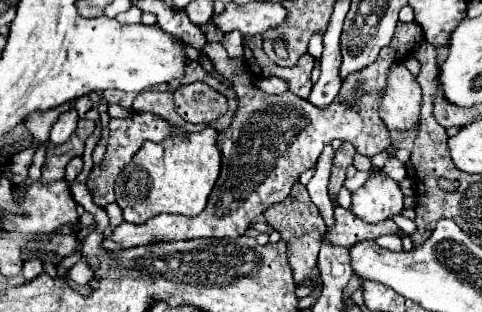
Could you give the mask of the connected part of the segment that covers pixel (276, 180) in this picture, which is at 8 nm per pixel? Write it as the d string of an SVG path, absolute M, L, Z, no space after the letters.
M399 22L397 24L397 32L395 32L395 36L393 36L393 40L391 40L391 44L387 46L387 48L383 48L381 50L381 54L379 54L379 58L371 64L371 66L367 66L367 68L363 68L363 70L359 70L359 72L355 72L355 74L351 74L349 78L347 78L347 82L343 82L343 86L341 86L341 90L339 90L339 94L337 94L337 98L333 101L333 104L329 106L329 108L325 108L325 110L319 110L319 108L315 108L315 106L295 106L295 94L291 94L291 92L285 92L285 94L279 94L279 96L271 96L271 94L265 94L265 92L261 92L261 90L257 90L257 88L253 88L251 86L251 78L249 78L249 74L241 68L241 58L239 60L229 60L227 58L227 52L225 52L225 48L219 44L219 42L207 42L205 44L205 48L203 48L203 52L211 58L211 62L215 64L215 68L217 68L217 72L221 74L221 76L225 76L225 78L229 78L231 82L233 82L233 90L235 90L235 94L237 94L237 100L239 100L239 106L237 106L237 112L235 112L235 118L231 120L231 126L227 128L227 130L223 130L223 132L219 132L219 136L217 136L217 146L219 146L219 152L221 152L221 174L219 174L219 178L217 178L217 182L215 182L215 186L213 186L213 190L211 190L211 196L209 196L209 202L207 202L207 206L205 206L205 210L199 214L199 216L171 216L171 214L163 214L163 216L157 216L157 218L151 218L149 222L145 222L145 224L141 224L141 226L137 226L137 224L129 224L129 222L123 222L123 224L119 224L117 226L117 230L113 230L111 232L111 236L107 236L107 238L103 238L103 242L101 242L101 246L103 246L103 250L111 250L111 252L115 252L115 250L123 250L123 248L133 248L133 246L143 246L143 244L151 244L151 242L155 242L155 238L169 238L169 240L191 240L191 238L237 238L237 236L243 236L245 234L245 230L249 228L249 224L257 218L257 216L261 216L271 204L279 204L279 202L283 202L285 198L287 198L287 194L291 192L291 186L299 180L299 176L305 172L305 170L309 170L309 168L313 168L315 166L315 160L319 158L319 154L321 154L321 150L327 146L327 144L331 144L333 140L342 140L344 142L350 142L356 148L356 152L363 156L375 156L375 154L379 154L379 152L383 152L389 144L391 144L391 138L389 138L389 132L387 132L387 128L385 128L385 124L383 124L383 120L379 118L379 114L377 114L377 106L379 106L379 100L381 100L381 94L383 94L383 88L385 88L385 78L387 78L387 70L389 70L389 66L393 64L393 62L401 62L401 60L405 60L405 56L407 54L411 54L413 52L413 48L419 44L423 40L423 30L421 30L421 26L419 24L403 24L403 22Z

